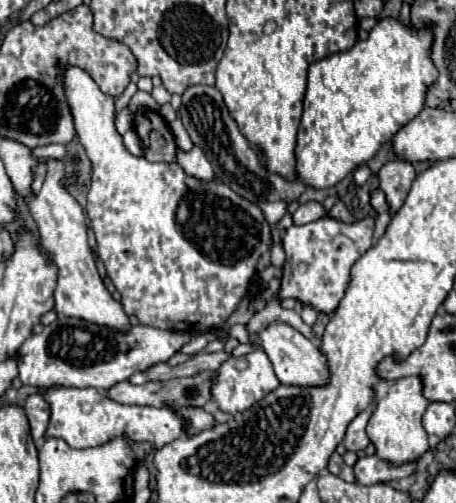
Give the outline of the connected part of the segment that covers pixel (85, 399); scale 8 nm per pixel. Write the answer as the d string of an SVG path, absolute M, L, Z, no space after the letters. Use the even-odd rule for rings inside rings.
M51 387L45 395L51 405L51 423L45 437L61 437L67 445L75 449L97 447L107 443L115 435L129 435L133 441L149 441L157 449L163 445L185 437L187 419L169 407L139 407L121 405L97 389L71 389L71 387Z

